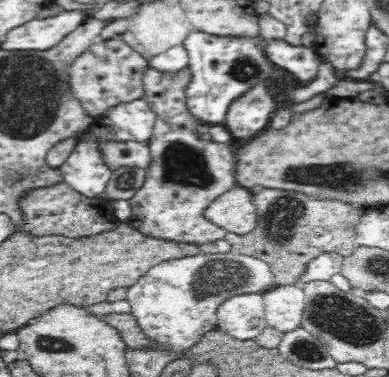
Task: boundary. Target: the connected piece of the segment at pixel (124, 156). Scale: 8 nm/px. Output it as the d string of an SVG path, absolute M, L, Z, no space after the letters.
M100 140L100 150L107 158L108 166L114 172L119 167L146 169L152 164L149 144L126 142L103 142Z

